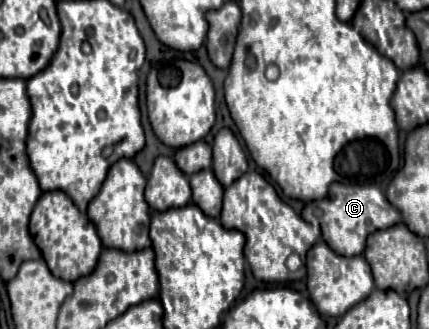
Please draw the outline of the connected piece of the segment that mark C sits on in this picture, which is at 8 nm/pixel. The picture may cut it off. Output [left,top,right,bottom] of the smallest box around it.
[301,182,401,256]

